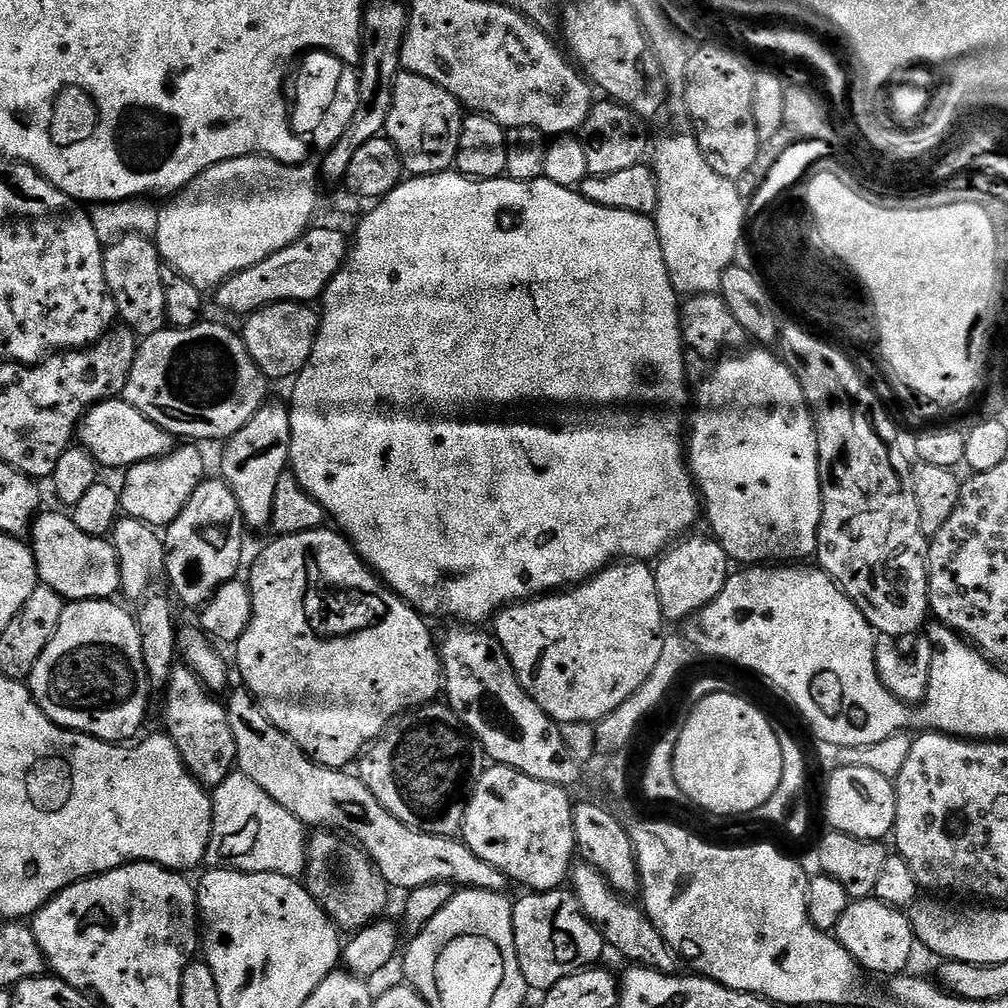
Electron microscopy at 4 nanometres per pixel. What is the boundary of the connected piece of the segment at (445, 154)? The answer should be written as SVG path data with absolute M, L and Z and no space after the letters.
M401 71L396 77L392 84L392 105L386 136L400 153L400 163L409 173L417 176L433 176L436 172L449 171L456 163L461 123L462 105L460 101L455 100L446 90L442 90L442 86L413 72Z

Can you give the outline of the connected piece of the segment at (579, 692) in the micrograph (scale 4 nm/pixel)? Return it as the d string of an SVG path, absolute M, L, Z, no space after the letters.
M624 560L623 562L613 562L601 572L584 581L582 584L575 585L567 590L557 590L551 594L541 594L531 600L521 600L515 604L509 604L506 608L497 611L494 617L494 635L496 643L500 645L502 651L508 655L512 668L516 671L516 677L520 684L538 702L538 706L551 720L555 720L557 725L569 724L570 722L586 722L596 724L602 718L609 716L646 678L650 678L650 673L654 666L658 666L658 658L662 655L662 646L666 635L666 621L662 614L662 606L658 606L658 586L656 585L656 574L651 563L643 560Z

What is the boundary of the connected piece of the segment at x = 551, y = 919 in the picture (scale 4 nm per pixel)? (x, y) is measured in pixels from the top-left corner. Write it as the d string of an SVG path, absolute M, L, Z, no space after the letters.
M571 890L524 894L512 905L512 921L518 966L532 990L553 988L562 978L599 965L600 955L606 952L600 932L586 919Z

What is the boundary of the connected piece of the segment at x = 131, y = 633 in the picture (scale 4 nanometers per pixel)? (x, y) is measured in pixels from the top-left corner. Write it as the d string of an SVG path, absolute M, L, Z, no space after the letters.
M73 600L65 603L62 622L58 622L58 630L54 630L50 646L42 650L42 658L38 658L26 681L37 706L57 726L105 740L107 744L120 744L133 739L131 736L143 726L148 716L150 693L136 617L116 603L112 600Z

